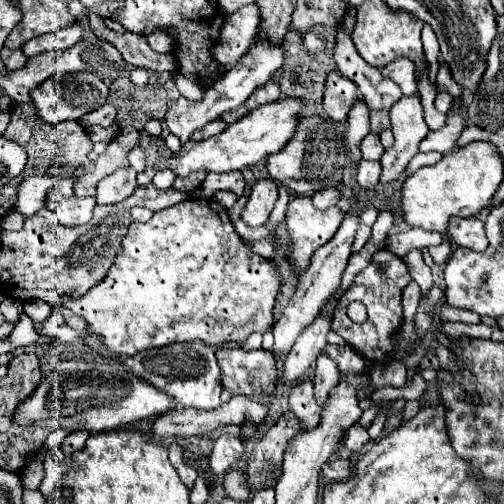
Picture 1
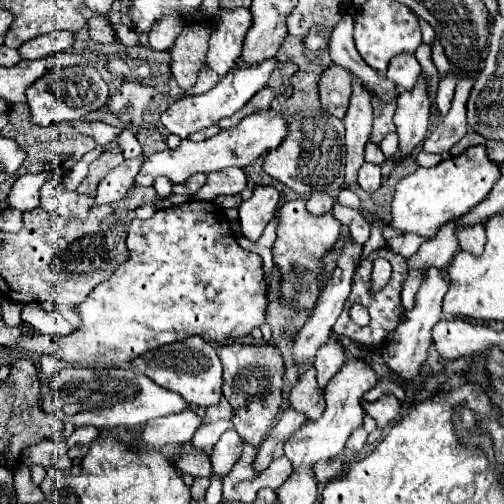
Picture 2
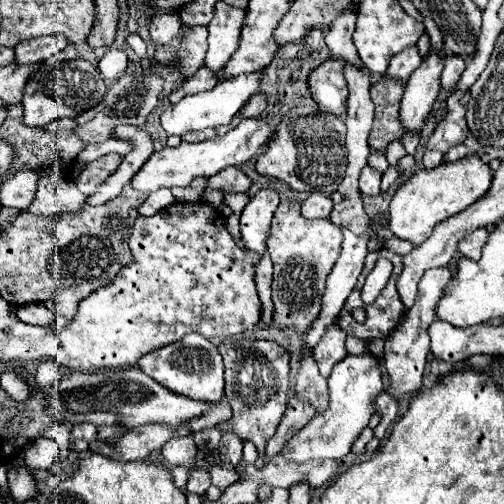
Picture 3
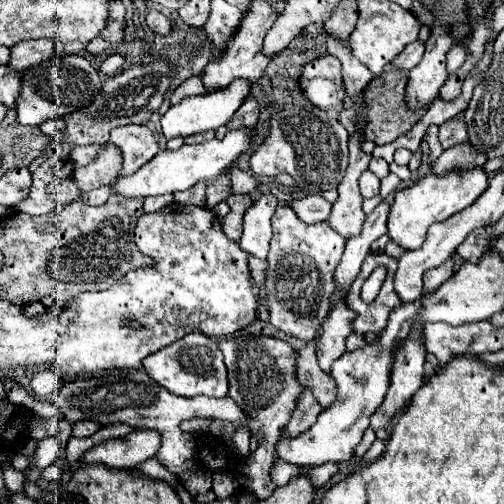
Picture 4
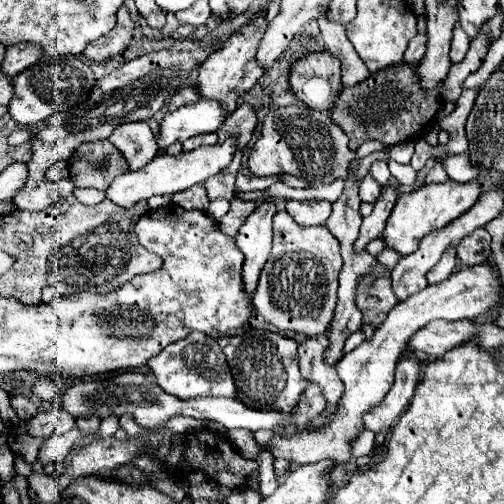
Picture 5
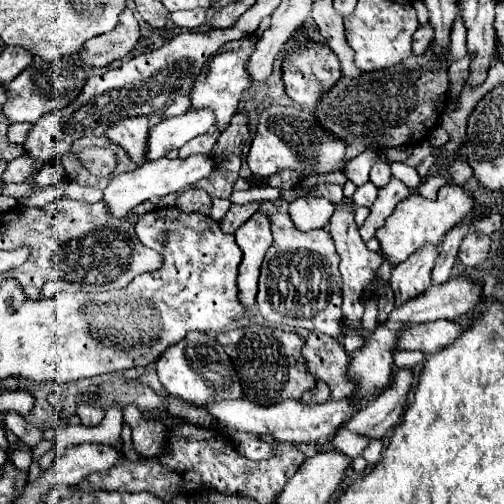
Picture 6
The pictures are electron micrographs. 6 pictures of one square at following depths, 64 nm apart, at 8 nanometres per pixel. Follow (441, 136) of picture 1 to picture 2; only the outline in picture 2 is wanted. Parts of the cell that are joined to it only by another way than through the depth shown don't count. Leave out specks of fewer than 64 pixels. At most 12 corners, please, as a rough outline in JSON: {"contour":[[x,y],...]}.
{"contour":[[472,76],[458,80],[452,108],[422,144],[448,156],[468,132],[466,102]]}

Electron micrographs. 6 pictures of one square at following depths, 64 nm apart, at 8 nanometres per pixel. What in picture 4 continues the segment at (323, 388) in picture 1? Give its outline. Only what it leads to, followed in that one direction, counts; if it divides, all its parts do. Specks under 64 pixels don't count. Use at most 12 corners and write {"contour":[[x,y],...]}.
{"contour":[[344,300],[328,314],[318,342],[318,364],[330,372],[344,352],[352,332],[350,312]]}

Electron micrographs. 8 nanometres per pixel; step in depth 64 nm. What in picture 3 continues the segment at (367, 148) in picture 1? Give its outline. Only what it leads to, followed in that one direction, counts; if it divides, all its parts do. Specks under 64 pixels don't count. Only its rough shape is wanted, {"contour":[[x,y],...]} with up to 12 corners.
{"contour":[[376,150],[368,156],[368,164],[384,174],[388,160]]}

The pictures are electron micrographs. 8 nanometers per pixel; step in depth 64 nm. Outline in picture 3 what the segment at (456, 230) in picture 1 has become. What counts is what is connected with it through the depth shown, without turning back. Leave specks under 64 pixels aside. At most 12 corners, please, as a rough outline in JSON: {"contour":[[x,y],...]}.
{"contour":[[486,228],[460,240],[460,254],[478,260],[486,240]]}

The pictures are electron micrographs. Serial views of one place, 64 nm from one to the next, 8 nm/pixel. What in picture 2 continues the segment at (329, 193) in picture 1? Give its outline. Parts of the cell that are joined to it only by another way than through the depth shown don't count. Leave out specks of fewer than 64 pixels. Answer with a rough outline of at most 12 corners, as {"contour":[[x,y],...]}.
{"contour":[[314,192],[308,198],[312,214],[332,210],[336,200],[328,192]]}

